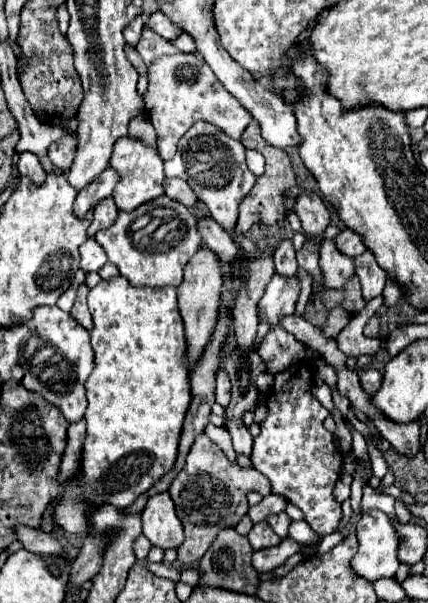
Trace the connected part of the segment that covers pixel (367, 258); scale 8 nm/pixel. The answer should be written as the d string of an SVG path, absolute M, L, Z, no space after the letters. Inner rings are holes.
M365 251L363 255L359 255L355 259L355 273L361 281L361 291L367 301L371 301L373 297L383 293L387 275L385 275L385 271L381 271L381 267L377 267L377 261L373 259L371 251Z

